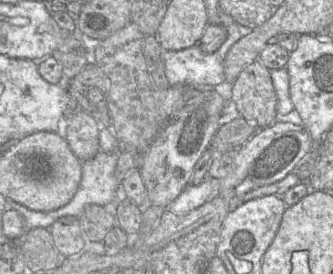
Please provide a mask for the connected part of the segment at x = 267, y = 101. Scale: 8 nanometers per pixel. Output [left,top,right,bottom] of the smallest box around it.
[231,60,277,128]

